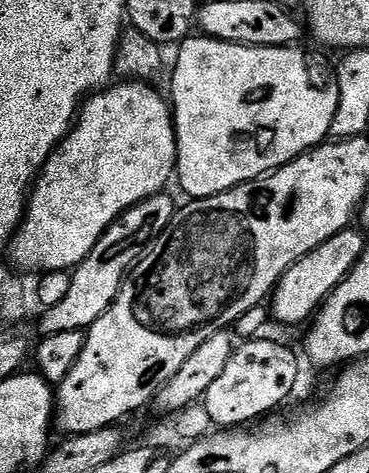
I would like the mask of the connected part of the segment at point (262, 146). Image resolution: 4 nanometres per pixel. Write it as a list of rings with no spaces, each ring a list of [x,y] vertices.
[[[190,36],[180,43],[177,63],[173,66],[173,125],[177,128],[177,169],[176,181],[181,181],[183,189],[189,193],[190,199],[210,198],[216,194],[227,192],[245,182],[254,182],[256,178],[263,178],[266,174],[280,170],[288,162],[294,162],[301,154],[308,154],[310,150],[322,145],[330,137],[332,120],[339,108],[339,84],[334,67],[325,62],[312,62],[303,51],[291,46],[240,46],[234,42],[221,42],[217,38],[208,36]]]

